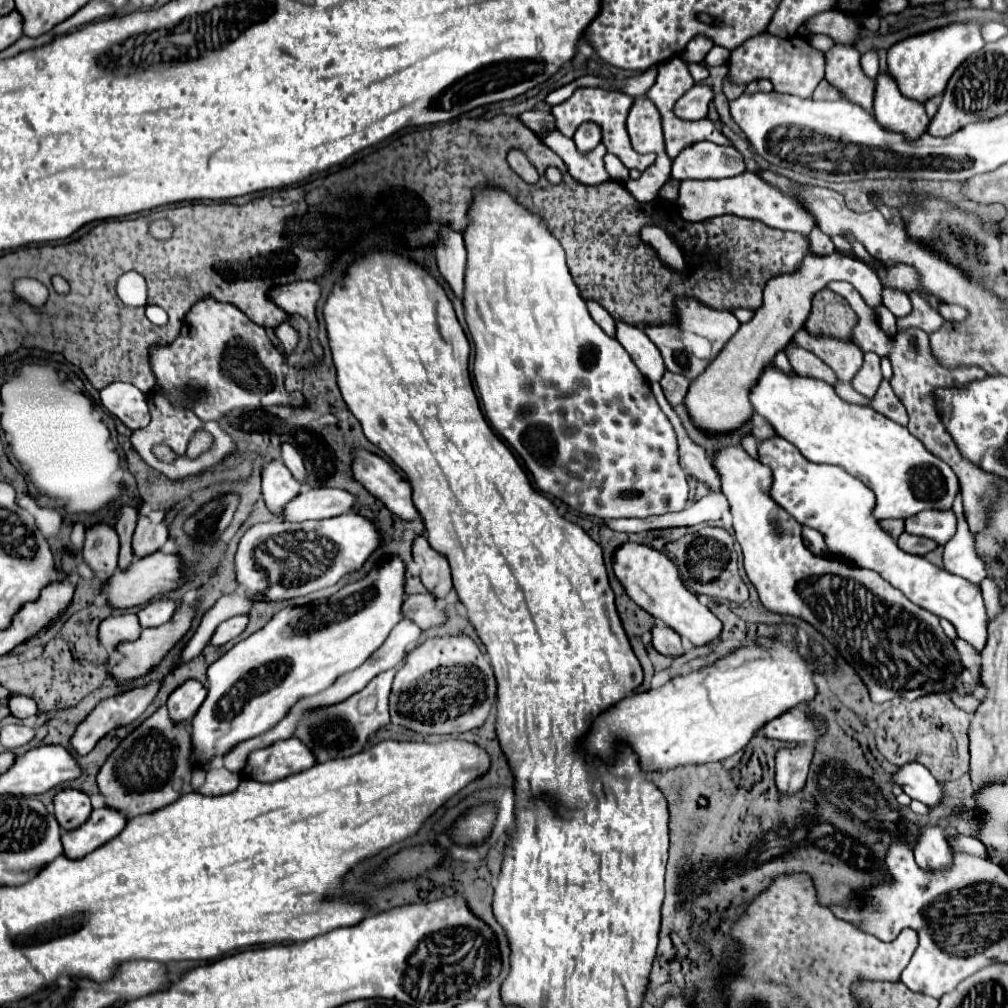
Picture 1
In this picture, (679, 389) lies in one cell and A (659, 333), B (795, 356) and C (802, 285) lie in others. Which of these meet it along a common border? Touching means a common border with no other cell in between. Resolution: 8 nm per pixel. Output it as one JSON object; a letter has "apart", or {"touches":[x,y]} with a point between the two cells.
{"A":{"touches":[679,374]},"B":"apart","C":{"touches":[686,392]}}

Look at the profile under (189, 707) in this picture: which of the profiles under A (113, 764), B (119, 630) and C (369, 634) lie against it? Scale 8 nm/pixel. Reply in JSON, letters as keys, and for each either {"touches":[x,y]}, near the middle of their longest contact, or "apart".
{"A":{"touches":[171,719]},"B":"apart","C":{"touches":[200,705]}}

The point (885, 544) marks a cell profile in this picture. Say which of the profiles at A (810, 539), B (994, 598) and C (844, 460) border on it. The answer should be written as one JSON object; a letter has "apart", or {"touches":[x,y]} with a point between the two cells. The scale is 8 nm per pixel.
{"A":{"touches":[820,533]},"B":{"touches":[983,602]},"C":{"touches":[837,466]}}

